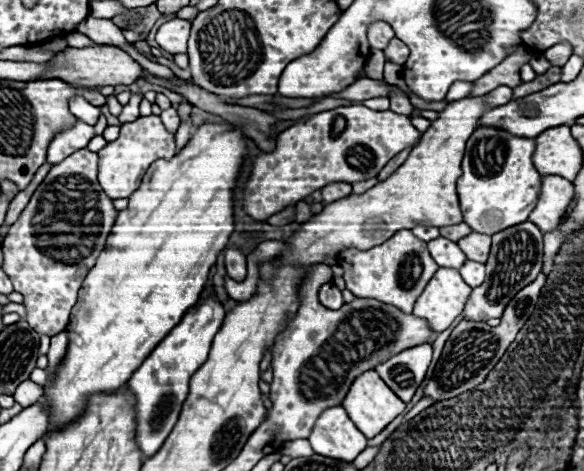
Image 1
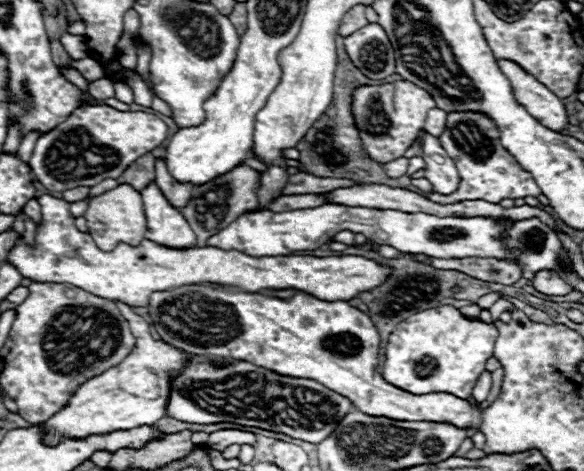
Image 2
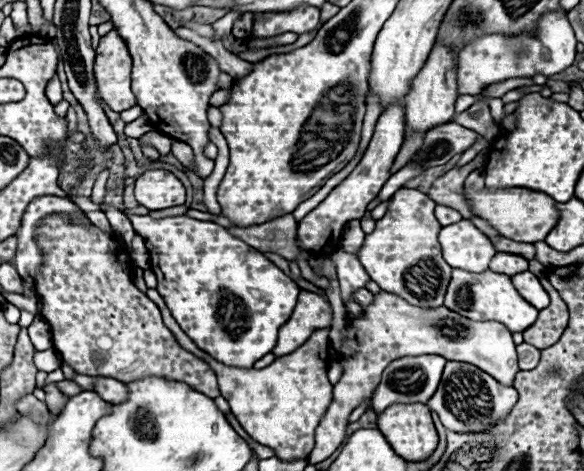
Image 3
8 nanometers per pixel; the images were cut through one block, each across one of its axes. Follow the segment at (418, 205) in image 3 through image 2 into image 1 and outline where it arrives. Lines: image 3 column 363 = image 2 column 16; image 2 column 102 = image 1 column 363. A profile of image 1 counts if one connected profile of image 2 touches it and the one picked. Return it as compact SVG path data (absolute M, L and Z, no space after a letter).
M398 230L390 240L370 250L344 250L338 256L338 264L344 268L346 288L356 298L374 298L396 306L404 314L412 314L418 294L422 294L424 286L438 270L438 264L430 258L426 242L418 240L410 230Z

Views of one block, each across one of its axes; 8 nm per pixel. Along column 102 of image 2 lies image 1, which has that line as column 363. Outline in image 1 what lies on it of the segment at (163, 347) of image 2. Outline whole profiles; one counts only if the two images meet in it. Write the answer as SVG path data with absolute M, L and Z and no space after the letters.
M366 370L352 382L342 406L366 438L374 438L406 408L374 370Z

